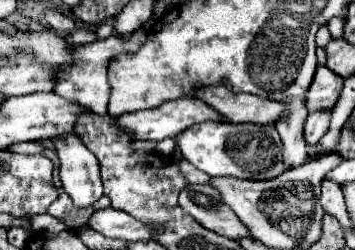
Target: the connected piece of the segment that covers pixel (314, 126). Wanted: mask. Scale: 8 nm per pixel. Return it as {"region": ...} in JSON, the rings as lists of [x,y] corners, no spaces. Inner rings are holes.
{"region":[[[310,113],[308,121],[306,121],[306,127],[304,127],[306,143],[308,145],[318,143],[324,137],[328,125],[330,125],[330,113]]]}

